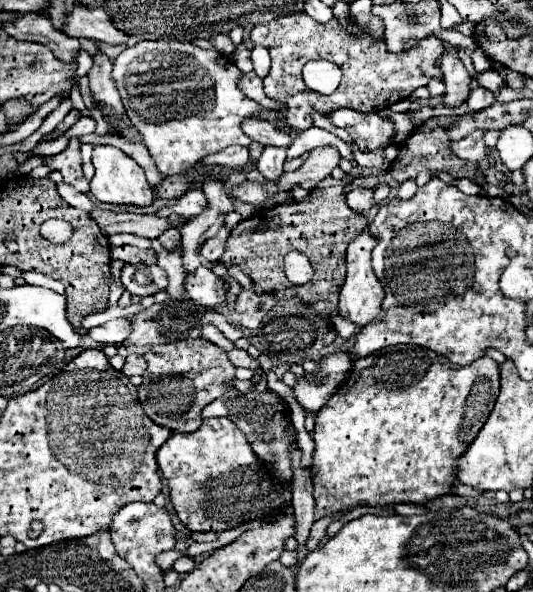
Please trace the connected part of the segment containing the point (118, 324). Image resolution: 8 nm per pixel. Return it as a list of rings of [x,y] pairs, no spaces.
[[[114,319],[104,325],[92,327],[88,331],[88,337],[92,337],[98,343],[104,343],[104,345],[118,345],[130,335],[130,331],[132,331],[132,327],[126,319]]]

